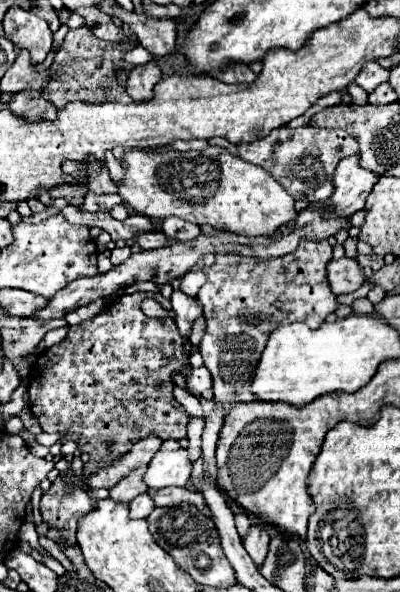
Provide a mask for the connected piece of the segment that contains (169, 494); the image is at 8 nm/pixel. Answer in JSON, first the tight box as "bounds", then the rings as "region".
{"bounds":[147,486,213,518],"region":[[[169,486],[169,488],[147,488],[149,496],[153,496],[153,502],[157,506],[171,506],[171,504],[177,504],[177,502],[189,502],[193,506],[197,506],[203,514],[207,514],[209,518],[213,518],[209,514],[209,510],[205,508],[205,498],[201,498],[201,492],[191,492],[191,490],[185,490],[185,488],[177,488],[177,486]]]}

